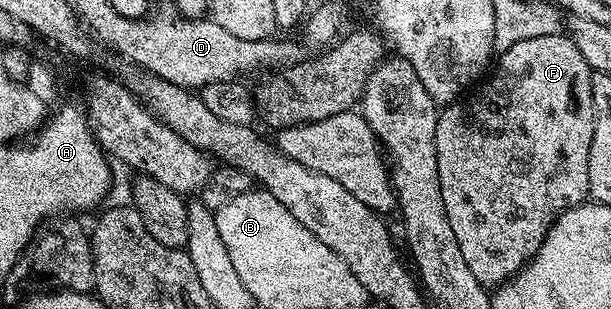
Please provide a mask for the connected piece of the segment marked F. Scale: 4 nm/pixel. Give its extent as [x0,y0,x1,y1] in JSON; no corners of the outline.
[435,35,593,286]

